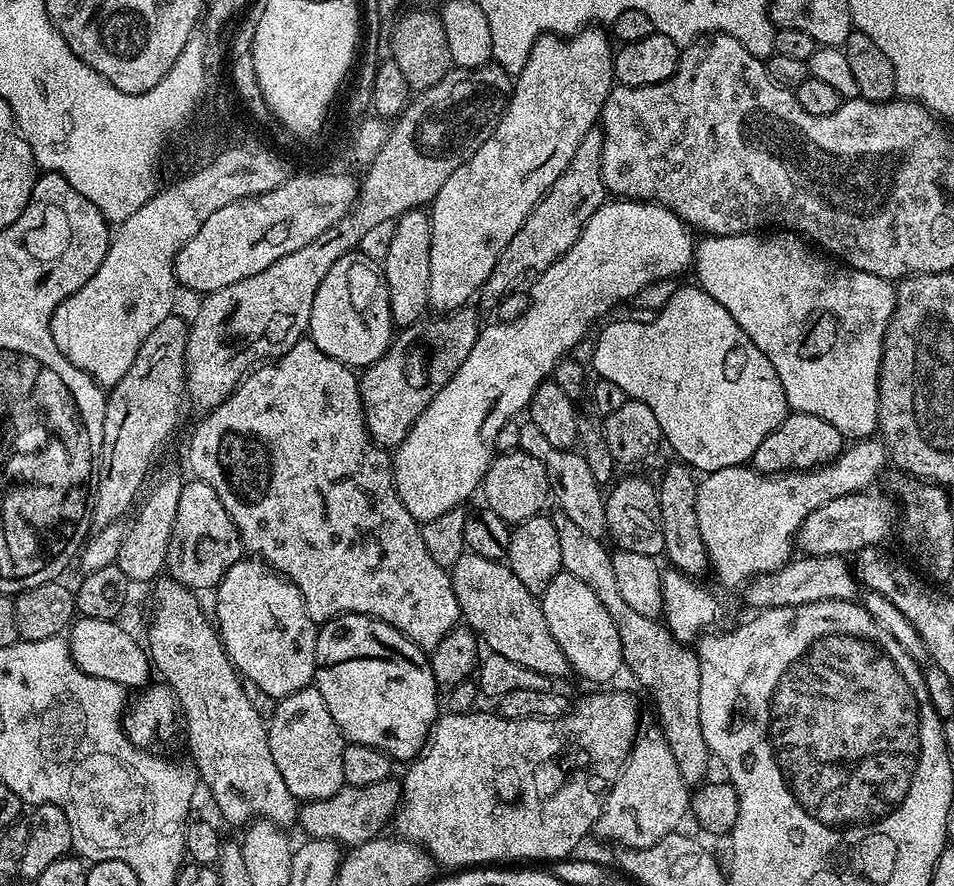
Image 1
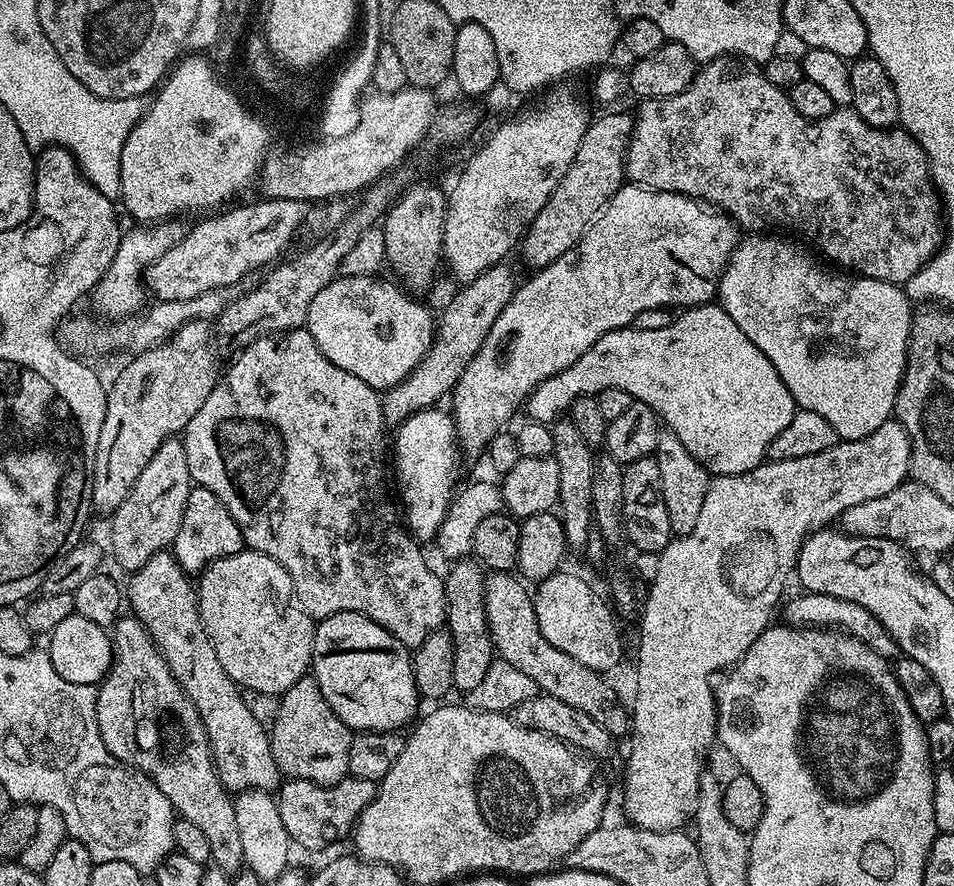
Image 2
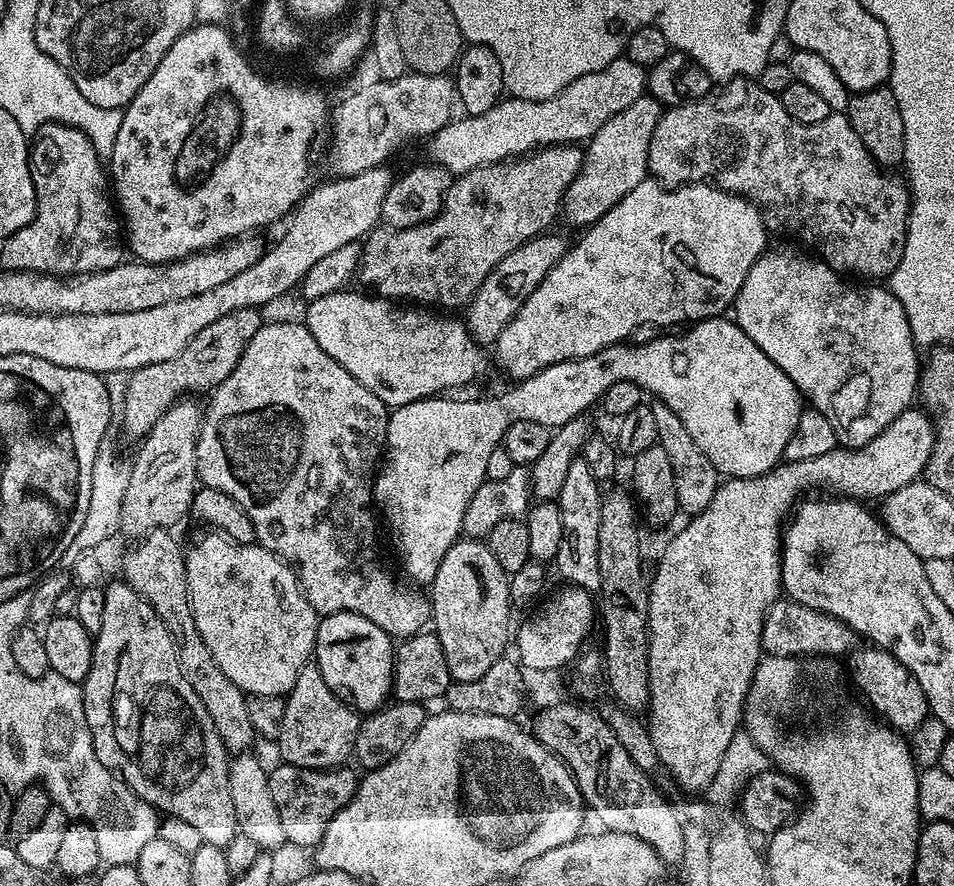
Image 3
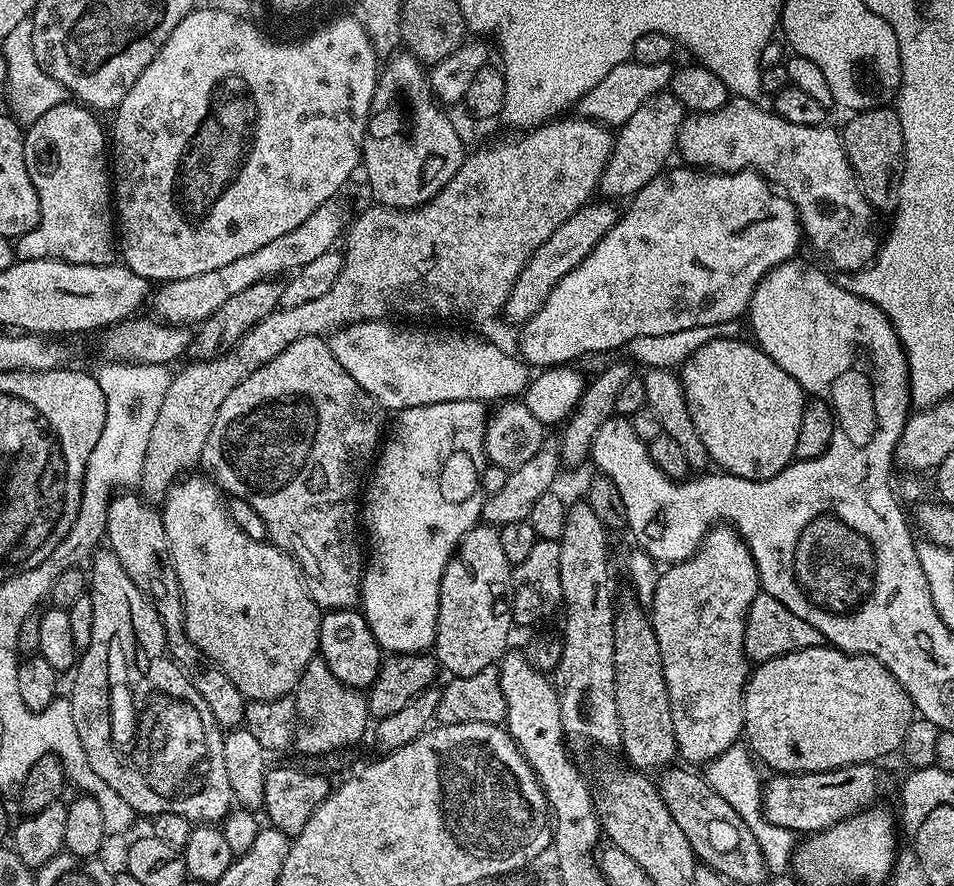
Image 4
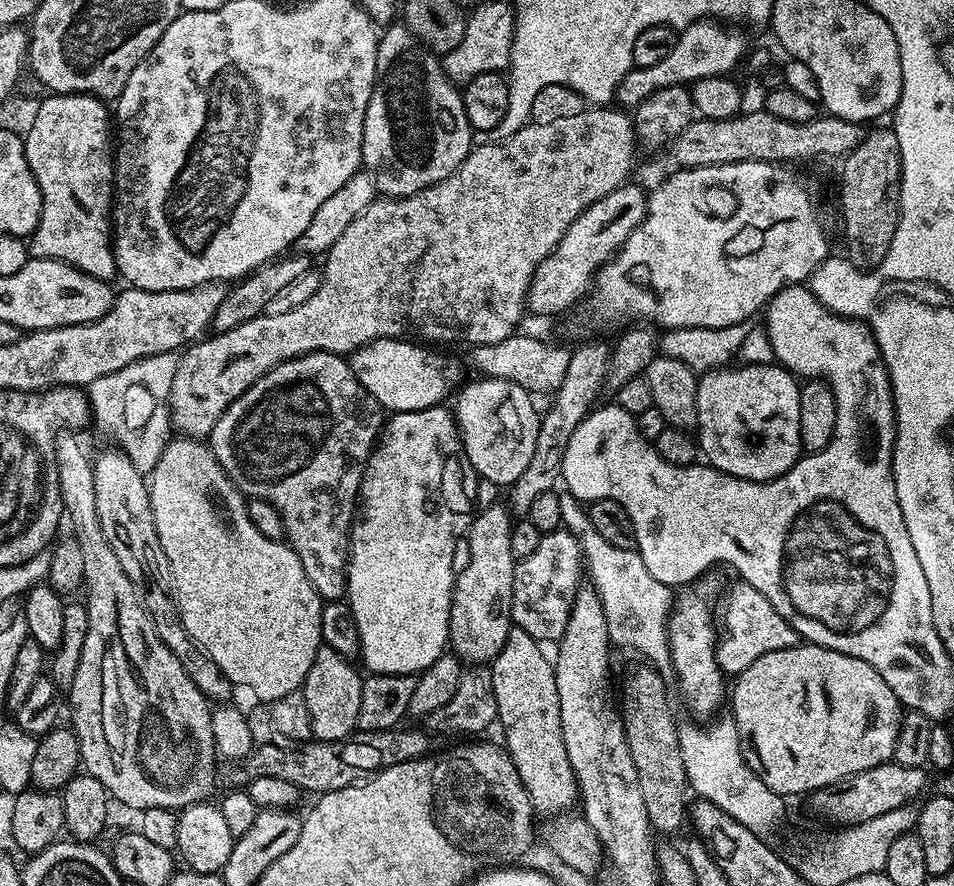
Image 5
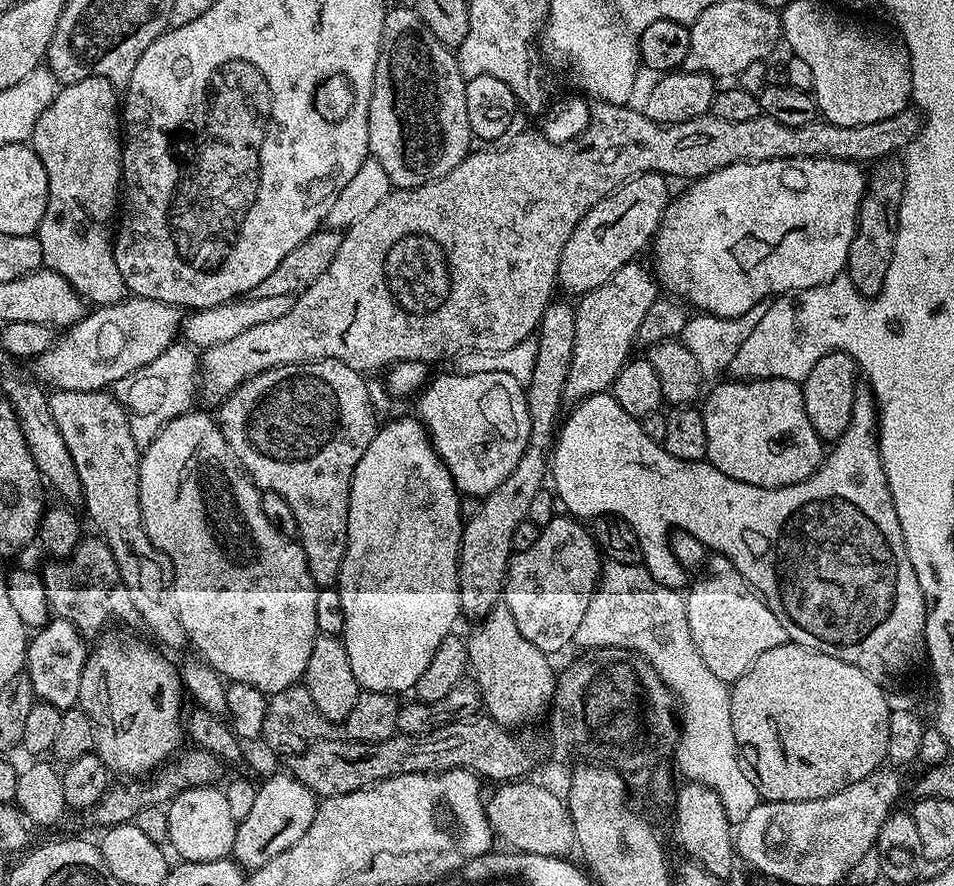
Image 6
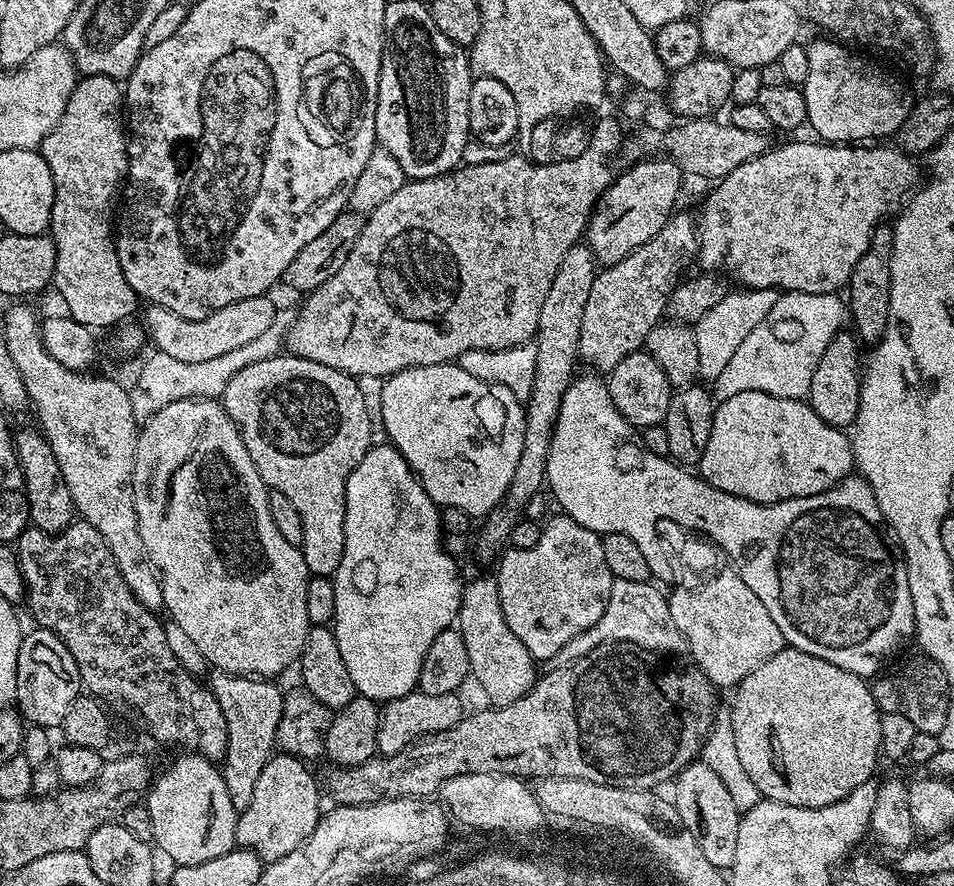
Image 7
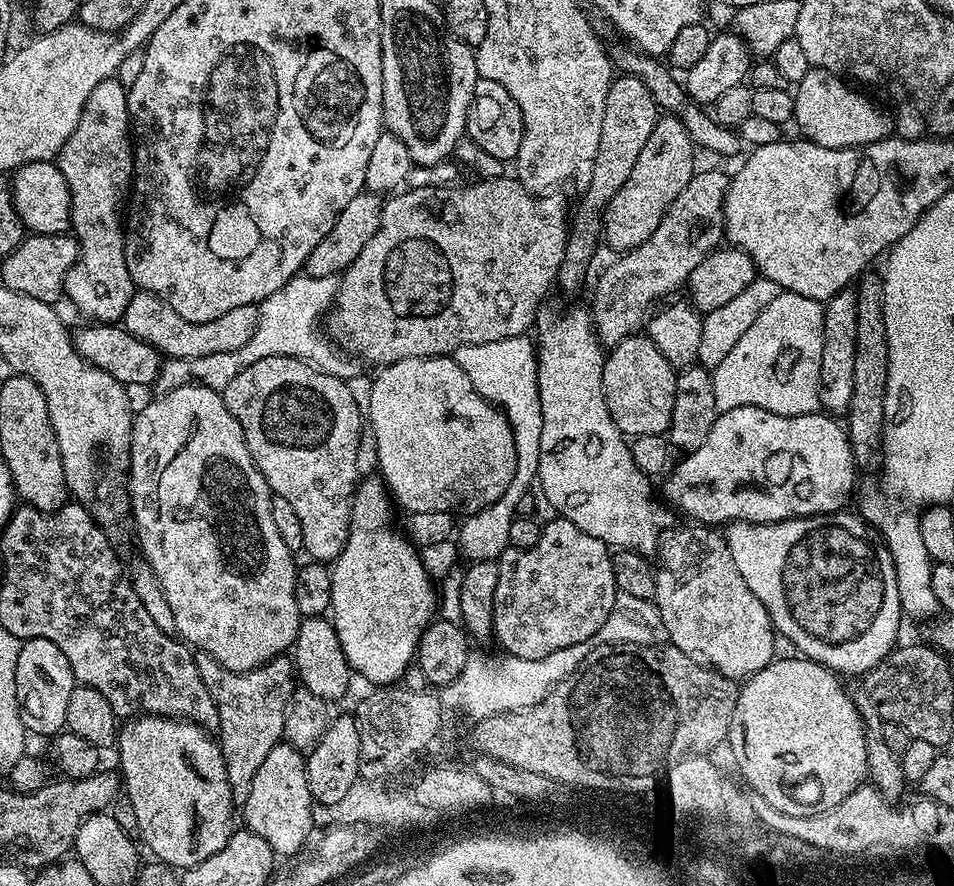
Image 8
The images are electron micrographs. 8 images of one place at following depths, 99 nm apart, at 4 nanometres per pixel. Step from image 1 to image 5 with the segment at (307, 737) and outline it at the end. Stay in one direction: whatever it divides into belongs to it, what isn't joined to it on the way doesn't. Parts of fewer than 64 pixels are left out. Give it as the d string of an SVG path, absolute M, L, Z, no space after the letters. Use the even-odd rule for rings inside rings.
M327 646L320 647L318 654L314 654L314 662L310 665L310 674L306 674L302 691L306 698L306 710L310 710L312 735L317 740L343 742L357 731L358 705L362 703L364 680L356 673L356 668L352 664L355 663L349 657L338 654L338 650Z

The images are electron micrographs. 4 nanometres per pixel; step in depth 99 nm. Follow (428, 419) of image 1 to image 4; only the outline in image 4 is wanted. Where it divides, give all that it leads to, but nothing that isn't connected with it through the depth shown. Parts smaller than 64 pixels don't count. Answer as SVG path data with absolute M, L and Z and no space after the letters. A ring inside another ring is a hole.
M692 166L679 167L669 167L667 170L661 171L659 176L646 182L646 186L642 186L642 190L638 190L635 196L631 197L629 204L632 205L625 212L623 209L619 213L616 225L601 238L598 246L594 246L594 250L590 250L590 254L586 254L586 258L578 267L570 270L570 274L566 274L566 278L562 278L562 282L558 282L558 286L554 286L554 290L550 290L550 298L546 298L546 302L542 302L542 310L538 310L538 314L534 314L522 325L519 329L521 352L519 355L529 365L537 364L537 369L540 370L566 366L571 362L579 361L580 356L588 351L616 352L623 349L632 339L642 338L643 335L675 334L690 327L714 326L731 320L740 320L747 313L748 303L752 301L754 290L758 286L758 282L762 282L765 274L774 266L793 259L799 253L796 251L800 248L800 240L802 241L802 229L796 206L788 201L783 192L769 184L759 172L745 170L729 174L697 170Z

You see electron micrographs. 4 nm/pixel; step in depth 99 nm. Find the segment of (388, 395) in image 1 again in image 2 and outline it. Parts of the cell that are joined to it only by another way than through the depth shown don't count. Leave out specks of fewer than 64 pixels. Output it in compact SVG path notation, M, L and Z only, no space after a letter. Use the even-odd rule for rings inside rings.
M508 262L495 264L487 268L471 284L463 285L460 293L444 308L444 313L438 316L434 328L432 349L414 366L412 373L400 384L395 384L383 393L384 422L388 426L399 426L406 418L415 412L423 412L426 408L439 405L440 399L447 397L462 378L462 370L470 366L474 354L486 342L486 334L490 334L490 326L494 326L494 318L502 314L506 302L516 293L518 279L516 272Z

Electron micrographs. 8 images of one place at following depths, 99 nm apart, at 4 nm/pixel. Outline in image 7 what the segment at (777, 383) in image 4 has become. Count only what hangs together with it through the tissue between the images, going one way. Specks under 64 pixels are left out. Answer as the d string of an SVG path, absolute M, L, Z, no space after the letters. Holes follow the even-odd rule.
M746 390L742 394L734 394L734 398L726 398L716 404L716 413L710 426L710 442L706 442L706 454L702 454L698 465L698 475L701 480L710 486L722 490L726 494L734 494L738 498L746 498L750 502L759 504L773 504L779 500L793 500L794 498L806 498L810 494L822 494L830 490L834 485L845 480L854 468L854 444L847 431L830 426L814 414L814 410L808 405L807 399L795 400L794 398L778 398L774 394L762 394L758 390Z

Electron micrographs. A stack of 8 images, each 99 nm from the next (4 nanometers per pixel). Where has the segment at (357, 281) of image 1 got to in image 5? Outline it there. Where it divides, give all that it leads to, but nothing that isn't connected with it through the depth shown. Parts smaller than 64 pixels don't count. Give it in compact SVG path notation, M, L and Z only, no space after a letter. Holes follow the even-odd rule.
M408 338L375 340L351 353L350 363L358 382L362 382L381 409L388 411L389 408L392 414L413 412L443 405L448 391L450 396L461 383L459 366L440 352L443 351Z

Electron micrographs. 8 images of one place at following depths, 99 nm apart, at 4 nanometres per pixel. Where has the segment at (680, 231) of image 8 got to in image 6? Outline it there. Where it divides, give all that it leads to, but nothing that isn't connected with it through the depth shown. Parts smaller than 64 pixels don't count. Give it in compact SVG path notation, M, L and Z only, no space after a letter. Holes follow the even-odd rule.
M633 262L622 265L602 286L575 301L574 354L570 354L570 370L566 370L565 401L579 402L611 389L614 378L633 355L638 326L642 326L642 318L654 306L657 295L655 275L640 262Z

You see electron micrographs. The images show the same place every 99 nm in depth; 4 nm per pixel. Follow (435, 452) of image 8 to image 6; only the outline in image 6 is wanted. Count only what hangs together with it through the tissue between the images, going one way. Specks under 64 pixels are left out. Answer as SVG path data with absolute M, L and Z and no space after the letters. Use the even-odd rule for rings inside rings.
M479 372L469 376L451 374L429 379L419 393L419 419L428 430L428 438L432 441L443 467L452 475L456 491L465 496L489 496L506 478L510 478L510 470L518 466L518 458L529 442L530 416L526 388L521 381L510 378L510 374L501 372Z

